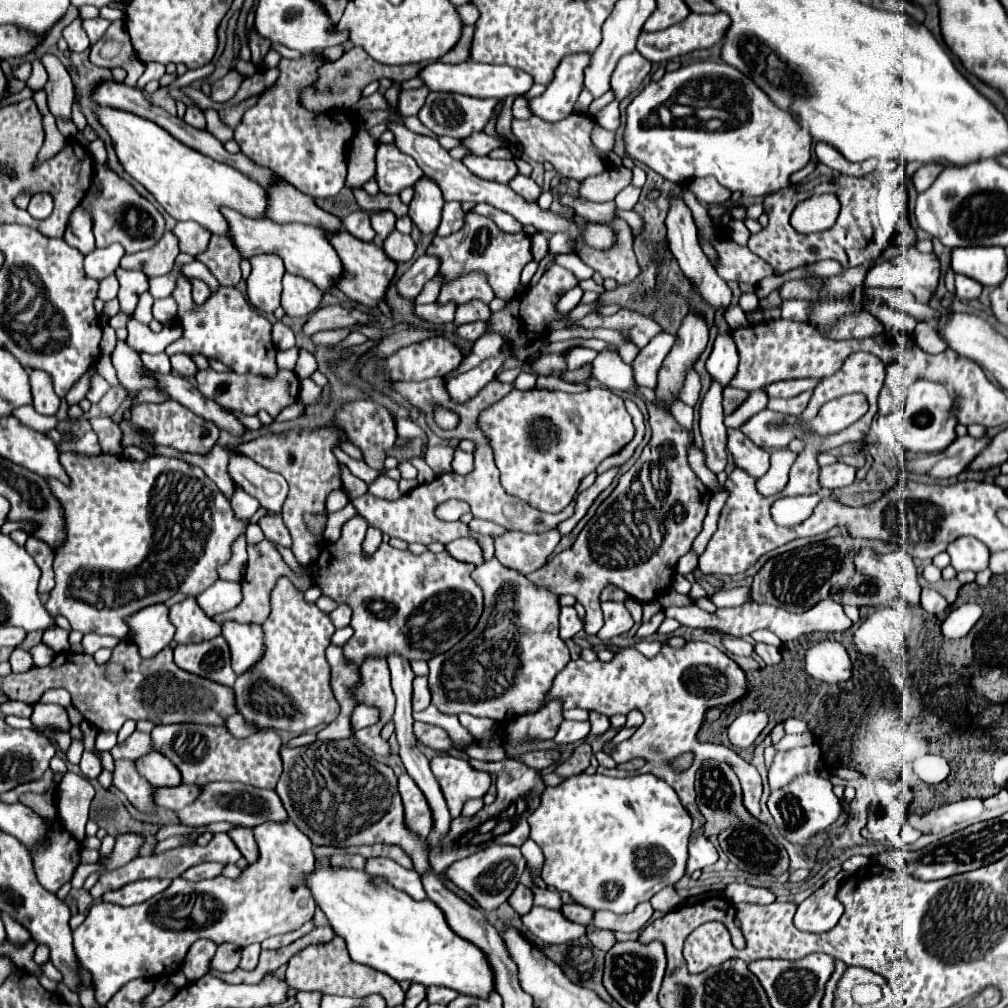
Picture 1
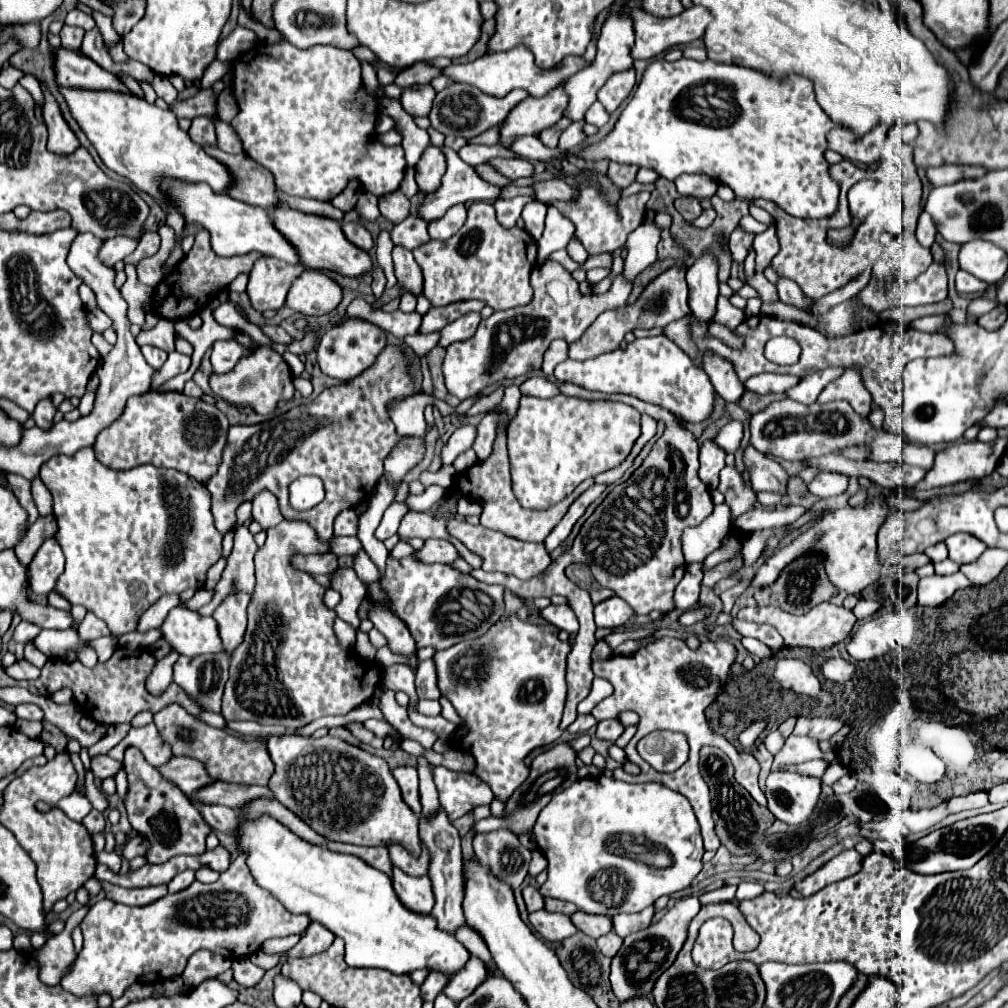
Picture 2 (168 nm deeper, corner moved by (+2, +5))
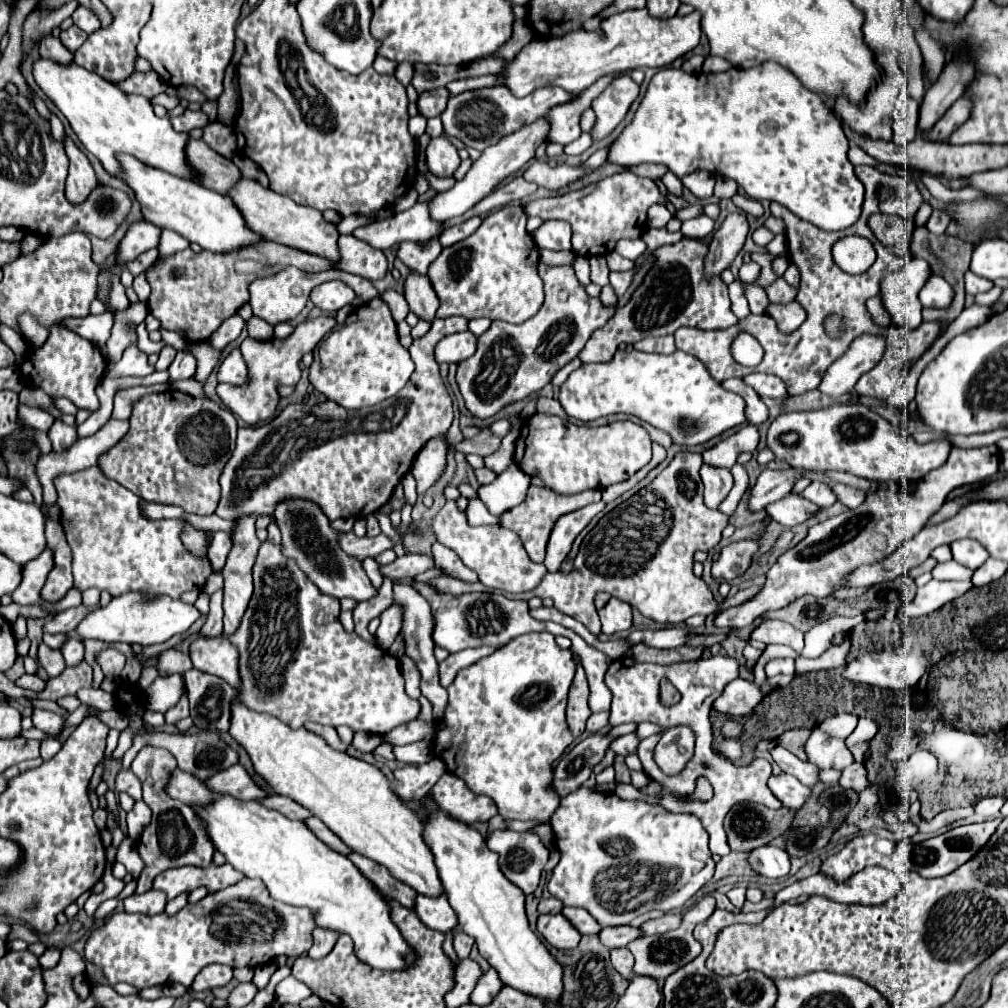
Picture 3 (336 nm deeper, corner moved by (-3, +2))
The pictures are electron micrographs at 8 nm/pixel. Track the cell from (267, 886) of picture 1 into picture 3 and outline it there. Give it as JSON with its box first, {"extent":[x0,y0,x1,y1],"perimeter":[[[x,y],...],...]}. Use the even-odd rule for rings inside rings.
{"extent":[85,877,315,989],"perimeter":[[[245,877],[241,883],[211,893],[195,905],[183,907],[173,917],[165,913],[151,917],[113,913],[105,925],[89,937],[85,957],[89,963],[103,969],[109,985],[125,981],[139,989],[165,983],[191,987],[195,975],[211,963],[253,969],[279,955],[299,957],[313,945],[315,927],[309,909],[275,901],[261,881]]]}

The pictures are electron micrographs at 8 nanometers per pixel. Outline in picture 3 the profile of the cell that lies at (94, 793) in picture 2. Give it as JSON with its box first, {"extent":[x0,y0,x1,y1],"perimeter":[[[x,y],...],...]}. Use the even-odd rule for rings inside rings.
{"extent":[116,836,144,880],"perimeter":[[[125,836],[119,846],[116,861],[125,866],[127,872],[132,874],[133,879],[138,880],[144,868],[144,862],[137,851],[136,841]]]}

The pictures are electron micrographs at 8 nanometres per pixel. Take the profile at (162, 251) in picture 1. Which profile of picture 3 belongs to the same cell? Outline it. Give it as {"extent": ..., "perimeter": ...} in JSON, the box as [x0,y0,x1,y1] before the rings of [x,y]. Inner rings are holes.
{"extent":[125,249,159,277],"perimeter":[[[149,249],[149,251],[145,251],[145,253],[137,255],[137,259],[129,261],[125,267],[129,269],[129,273],[131,273],[133,277],[137,277],[137,275],[145,273],[145,271],[153,265],[153,261],[155,261],[157,257],[159,257],[159,251],[157,251],[157,249]]]}

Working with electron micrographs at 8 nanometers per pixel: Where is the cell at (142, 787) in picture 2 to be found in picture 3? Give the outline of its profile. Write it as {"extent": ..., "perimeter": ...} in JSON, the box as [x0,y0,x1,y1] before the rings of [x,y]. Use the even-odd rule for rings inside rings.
{"extent":[131,747,215,895],"perimeter":[[[143,747],[131,765],[131,771],[143,783],[143,801],[153,811],[151,825],[143,831],[141,839],[137,841],[137,851],[139,851],[141,859],[145,861],[145,871],[139,877],[137,889],[135,889],[135,893],[139,893],[139,895],[149,891],[153,887],[153,879],[161,871],[167,871],[169,867],[181,867],[181,865],[209,867],[211,859],[213,859],[215,849],[213,849],[197,813],[189,805],[169,799],[169,795],[165,795],[165,791],[163,791],[165,779],[169,779],[169,771],[173,771],[173,767],[177,767],[177,761],[173,759],[173,755],[169,751],[165,751],[161,747]]]}

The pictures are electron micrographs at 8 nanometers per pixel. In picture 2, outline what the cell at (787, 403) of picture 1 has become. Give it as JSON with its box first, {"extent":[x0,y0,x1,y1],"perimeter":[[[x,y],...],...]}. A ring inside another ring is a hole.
{"extent":[786,368,842,404],"perimeter":[[[826,368],[826,370],[814,372],[812,376],[806,376],[804,380],[800,380],[794,388],[786,390],[786,396],[790,400],[802,402],[802,404],[814,404],[818,394],[824,390],[824,384],[832,382],[834,378],[838,378],[840,372],[842,372],[840,368]]]}

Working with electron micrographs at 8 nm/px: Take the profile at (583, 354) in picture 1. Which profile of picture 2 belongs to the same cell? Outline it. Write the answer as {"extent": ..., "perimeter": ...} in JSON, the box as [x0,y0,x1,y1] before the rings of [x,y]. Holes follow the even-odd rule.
{"extent":[554,334,714,422],"perimeter":[[[664,334],[640,338],[626,346],[626,350],[612,350],[588,360],[564,360],[554,370],[556,380],[574,382],[588,390],[606,394],[630,394],[646,402],[654,402],[674,412],[682,422],[702,422],[712,412],[714,388],[702,368],[696,368],[690,356],[680,350]]]}

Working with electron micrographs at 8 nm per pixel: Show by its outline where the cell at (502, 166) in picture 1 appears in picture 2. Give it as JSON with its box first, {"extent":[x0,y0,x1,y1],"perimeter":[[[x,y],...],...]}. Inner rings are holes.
{"extent":[486,158,534,180],"perimeter":[[[492,158],[486,164],[490,164],[502,176],[512,178],[512,180],[522,178],[522,176],[532,176],[532,168],[534,168],[532,162],[528,162],[524,158],[514,158],[514,160],[508,160],[508,158]]]}

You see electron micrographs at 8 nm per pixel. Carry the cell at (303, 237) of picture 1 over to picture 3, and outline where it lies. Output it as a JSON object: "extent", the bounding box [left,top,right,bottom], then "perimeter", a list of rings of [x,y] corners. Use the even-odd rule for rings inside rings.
{"extent":[115,155,261,253],"perimeter":[[[117,155],[117,161],[121,163],[121,171],[115,177],[133,189],[135,199],[141,205],[143,219],[155,223],[157,227],[173,229],[189,243],[197,243],[213,253],[229,253],[237,247],[247,247],[261,241],[261,237],[245,225],[245,219],[229,197],[209,191],[195,181],[169,175],[167,171],[155,167],[147,167],[145,163],[133,159],[133,155]]]}

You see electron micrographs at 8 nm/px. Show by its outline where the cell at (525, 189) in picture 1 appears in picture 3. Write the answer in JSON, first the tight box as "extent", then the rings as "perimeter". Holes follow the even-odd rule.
{"extent":[533,221,571,251],"perimeter":[[[545,221],[535,233],[533,239],[537,247],[551,251],[571,251],[571,227],[565,221]]]}

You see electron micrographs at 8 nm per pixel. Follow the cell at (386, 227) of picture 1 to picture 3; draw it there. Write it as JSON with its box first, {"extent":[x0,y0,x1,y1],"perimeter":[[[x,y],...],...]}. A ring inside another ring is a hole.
{"extent":[381,291,409,323],"perimeter":[[[385,291],[385,293],[381,295],[381,299],[389,305],[389,309],[391,309],[391,313],[393,313],[393,319],[395,319],[397,323],[407,317],[409,307],[407,307],[405,297],[403,297],[401,293],[397,293],[397,291]]]}

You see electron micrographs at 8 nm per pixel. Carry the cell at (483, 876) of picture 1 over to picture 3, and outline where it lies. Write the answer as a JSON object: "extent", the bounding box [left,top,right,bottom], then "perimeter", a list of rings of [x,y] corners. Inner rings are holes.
{"extent":[487,829,549,895],"perimeter":[[[511,829],[493,831],[487,837],[487,847],[499,853],[503,875],[523,889],[525,895],[537,889],[541,871],[549,859],[549,851],[537,833],[517,833]]]}

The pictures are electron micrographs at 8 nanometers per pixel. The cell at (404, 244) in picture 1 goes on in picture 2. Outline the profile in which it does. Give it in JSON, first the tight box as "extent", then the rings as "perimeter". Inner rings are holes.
{"extent":[392,246,422,296],"perimeter":[[[394,246],[392,258],[394,258],[398,282],[406,290],[410,290],[412,294],[418,296],[422,292],[422,272],[420,272],[420,266],[416,264],[412,252],[408,252],[408,248],[404,248],[404,246]]]}

